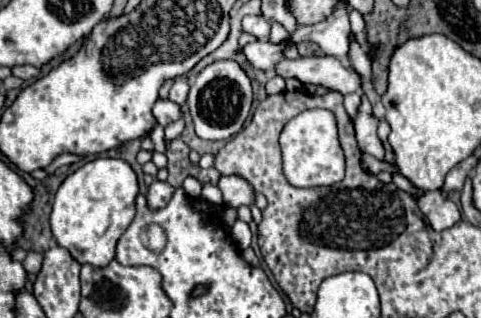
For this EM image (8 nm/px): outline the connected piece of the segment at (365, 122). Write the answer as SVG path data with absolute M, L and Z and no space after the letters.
M363 94L361 96L361 104L357 108L357 114L353 118L353 124L355 124L355 132L357 132L357 142L359 142L359 148L361 152L367 152L379 160L385 160L385 150L383 150L383 144L381 140L377 138L377 126L379 126L379 120L373 116L373 108L367 100L367 96Z

